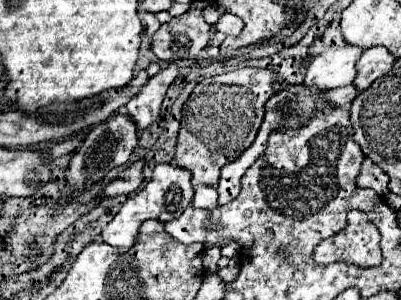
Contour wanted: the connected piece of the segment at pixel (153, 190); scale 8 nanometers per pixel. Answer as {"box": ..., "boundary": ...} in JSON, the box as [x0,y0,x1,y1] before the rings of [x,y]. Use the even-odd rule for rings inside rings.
{"box":[102,164,194,248],"boundary":[[[158,164],[154,168],[152,180],[144,186],[144,190],[140,190],[138,194],[128,198],[124,202],[124,206],[120,208],[120,214],[116,214],[116,218],[102,230],[102,240],[110,246],[128,246],[130,248],[136,244],[142,222],[146,222],[150,218],[168,222],[168,220],[180,216],[192,202],[192,196],[194,196],[194,190],[190,184],[188,170],[180,170],[180,166],[174,166],[174,164]]]}

